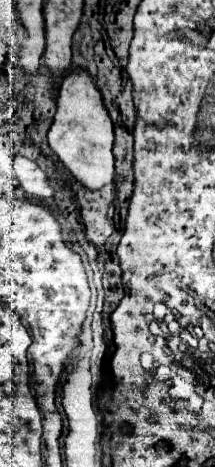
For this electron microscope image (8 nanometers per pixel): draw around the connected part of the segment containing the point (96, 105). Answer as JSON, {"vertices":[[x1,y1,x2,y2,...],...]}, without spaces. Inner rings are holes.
{"vertices":[[68,75,60,87,58,111,48,131,48,143,60,157,64,167,88,189,102,189,114,179,114,129,110,115,102,103,102,95,96,89,90,75]]}

